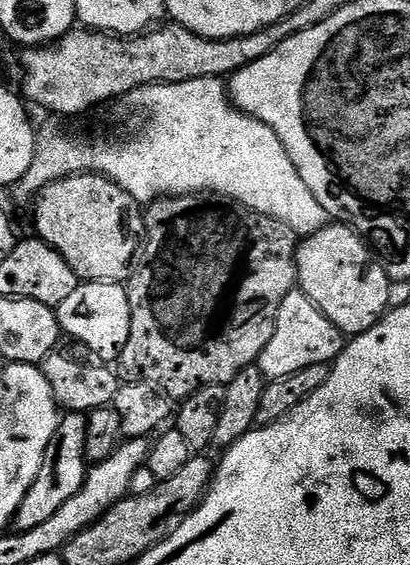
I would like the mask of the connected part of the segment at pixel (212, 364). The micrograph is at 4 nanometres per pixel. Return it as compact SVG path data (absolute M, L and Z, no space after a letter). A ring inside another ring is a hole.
M202 195L160 197L145 206L144 216L146 219L144 240L126 285L128 303L132 311L132 327L128 331L128 343L124 343L124 351L118 356L116 372L125 383L154 385L157 389L163 389L172 399L190 397L197 389L203 389L206 385L224 387L232 379L236 379L236 375L240 375L244 367L255 364L264 347L268 347L268 339L272 339L272 331L276 331L276 315L280 315L280 303L284 303L284 295L291 293L298 284L296 255L300 238L292 231L292 227L288 227L288 223L280 223L280 219L260 215L229 199L207 199Z

